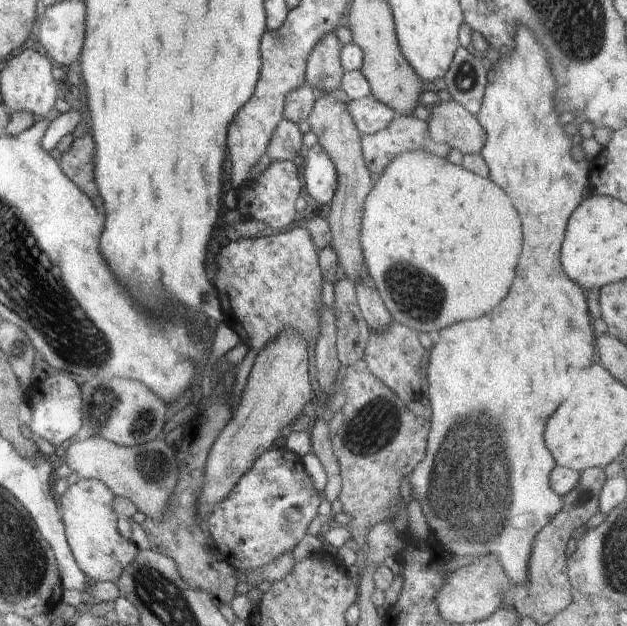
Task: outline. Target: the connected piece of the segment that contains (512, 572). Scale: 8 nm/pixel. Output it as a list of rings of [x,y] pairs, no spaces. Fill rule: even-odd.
[[[519,28],[517,38],[515,38],[517,46],[515,52],[511,56],[507,56],[503,60],[503,56],[493,58],[491,70],[487,74],[487,86],[484,90],[481,111],[477,114],[479,124],[485,129],[486,141],[481,149],[480,155],[489,166],[491,172],[491,180],[503,188],[507,192],[507,196],[511,198],[515,210],[519,212],[521,224],[523,224],[523,250],[521,250],[521,260],[519,260],[519,268],[517,268],[517,276],[515,276],[515,284],[511,286],[509,294],[505,296],[503,304],[499,304],[497,308],[493,308],[485,320],[477,318],[471,320],[469,326],[467,322],[457,322],[451,328],[445,328],[439,336],[439,340],[432,346],[431,354],[429,354],[429,362],[427,366],[429,388],[427,397],[431,410],[427,414],[431,414],[431,432],[428,436],[427,450],[423,460],[417,465],[417,468],[411,472],[409,482],[411,484],[412,493],[419,506],[421,512],[425,516],[428,528],[432,531],[444,548],[451,552],[452,556],[472,555],[478,559],[493,555],[499,558],[501,566],[509,580],[513,585],[525,584],[529,578],[529,558],[537,533],[551,522],[551,519],[559,512],[562,506],[562,496],[559,496],[551,484],[549,484],[549,476],[551,470],[555,468],[556,462],[551,452],[545,446],[543,434],[545,434],[545,424],[547,420],[553,416],[553,412],[559,408],[559,404],[571,394],[573,388],[573,380],[569,376],[569,368],[577,366],[577,368],[587,368],[593,362],[593,334],[595,330],[591,330],[591,320],[587,314],[587,292],[579,284],[575,284],[571,278],[567,278],[567,274],[561,268],[559,262],[559,248],[561,248],[565,234],[565,226],[567,226],[569,216],[581,204],[583,200],[583,191],[590,190],[588,176],[591,165],[587,161],[577,162],[571,160],[569,152],[571,152],[570,135],[563,134],[559,122],[557,122],[557,114],[553,108],[553,94],[555,94],[555,84],[553,84],[553,76],[549,70],[549,62],[547,62],[547,54],[543,50],[543,46],[533,38],[533,34],[527,28]]]

